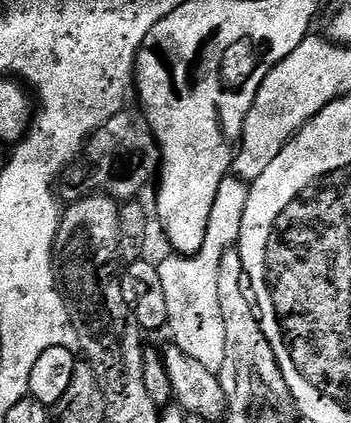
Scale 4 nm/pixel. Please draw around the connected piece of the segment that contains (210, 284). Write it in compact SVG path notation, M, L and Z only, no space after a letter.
M228 177L221 181L221 189L217 189L217 201L213 205L209 229L201 249L190 257L168 254L168 259L158 264L159 282L168 305L167 327L175 338L172 339L174 346L189 353L189 357L205 365L205 369L216 373L221 365L225 365L225 317L221 317L221 301L217 301L217 273L223 254L238 244L241 217L245 217L248 201L249 187L244 180Z

